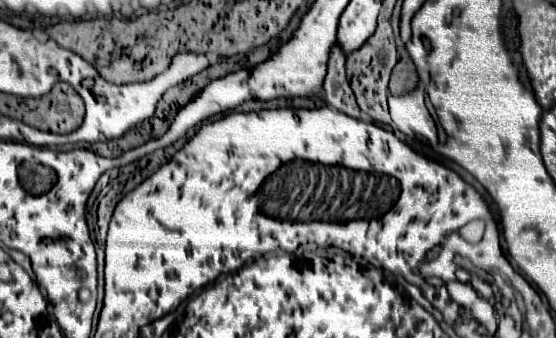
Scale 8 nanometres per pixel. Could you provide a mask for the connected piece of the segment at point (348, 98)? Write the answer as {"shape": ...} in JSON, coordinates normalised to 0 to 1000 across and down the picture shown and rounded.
{"shape":[[[604,121],[590,169],[590,216],[583,228],[583,287],[594,317],[622,340],[647,346],[647,322],[640,311],[637,275],[622,240],[619,180],[622,180],[622,157],[615,151],[615,133]]]}

